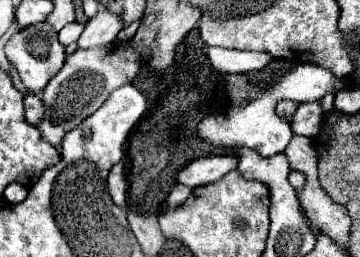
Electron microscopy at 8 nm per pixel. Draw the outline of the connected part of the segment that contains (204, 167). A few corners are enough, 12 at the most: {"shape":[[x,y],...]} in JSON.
{"shape":[[233,155],[201,157],[177,175],[195,189],[237,169]]}

